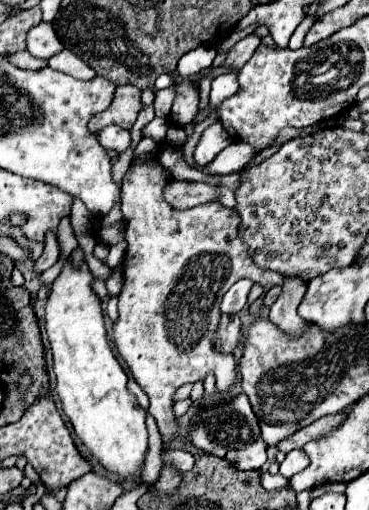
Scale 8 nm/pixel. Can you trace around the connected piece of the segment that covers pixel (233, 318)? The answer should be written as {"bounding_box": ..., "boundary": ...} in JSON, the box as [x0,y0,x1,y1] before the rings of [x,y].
{"bounding_box":[217,315,239,353],"boundary":[[[223,315],[217,331],[217,345],[223,351],[233,353],[237,343],[239,343],[239,315]]]}

